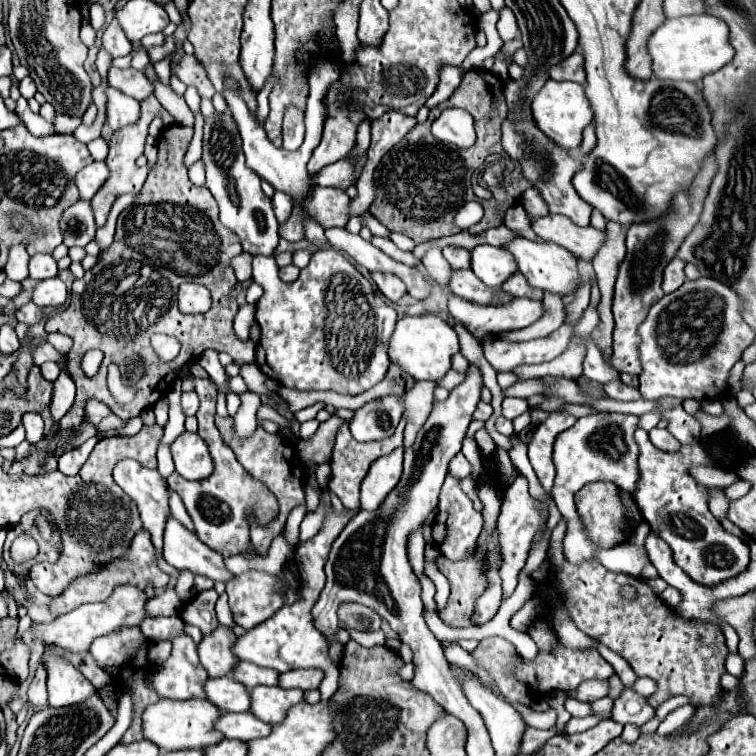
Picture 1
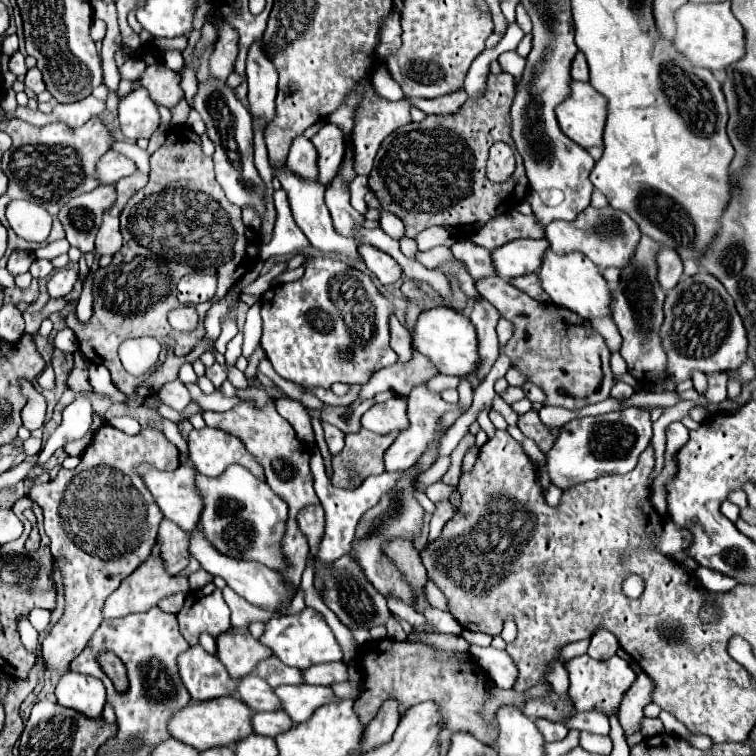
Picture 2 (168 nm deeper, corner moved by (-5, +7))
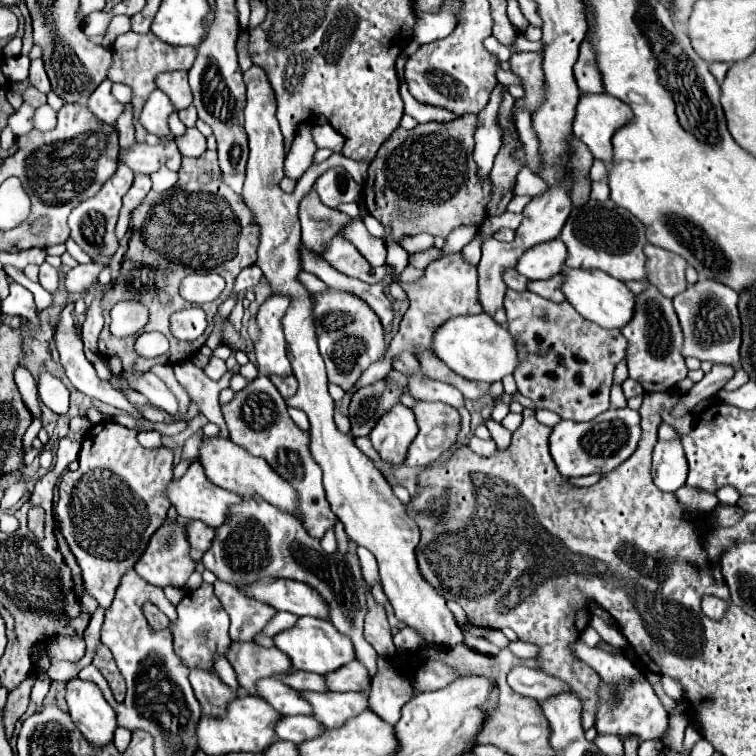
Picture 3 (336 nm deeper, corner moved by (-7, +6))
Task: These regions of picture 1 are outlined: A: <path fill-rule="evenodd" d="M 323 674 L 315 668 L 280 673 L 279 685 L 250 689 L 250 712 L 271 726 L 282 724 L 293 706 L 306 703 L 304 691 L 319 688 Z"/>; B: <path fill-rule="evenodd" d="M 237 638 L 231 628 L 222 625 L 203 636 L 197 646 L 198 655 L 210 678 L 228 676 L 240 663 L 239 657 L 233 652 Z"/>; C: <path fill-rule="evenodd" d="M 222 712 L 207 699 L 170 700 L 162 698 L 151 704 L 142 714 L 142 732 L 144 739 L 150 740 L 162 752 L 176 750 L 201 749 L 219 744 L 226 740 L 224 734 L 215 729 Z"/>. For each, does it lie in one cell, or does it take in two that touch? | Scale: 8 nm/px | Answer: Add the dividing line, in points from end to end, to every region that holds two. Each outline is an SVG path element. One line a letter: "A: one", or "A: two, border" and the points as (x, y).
A: two, border (277, 685), (291, 688), (304, 690)
B: one
C: one

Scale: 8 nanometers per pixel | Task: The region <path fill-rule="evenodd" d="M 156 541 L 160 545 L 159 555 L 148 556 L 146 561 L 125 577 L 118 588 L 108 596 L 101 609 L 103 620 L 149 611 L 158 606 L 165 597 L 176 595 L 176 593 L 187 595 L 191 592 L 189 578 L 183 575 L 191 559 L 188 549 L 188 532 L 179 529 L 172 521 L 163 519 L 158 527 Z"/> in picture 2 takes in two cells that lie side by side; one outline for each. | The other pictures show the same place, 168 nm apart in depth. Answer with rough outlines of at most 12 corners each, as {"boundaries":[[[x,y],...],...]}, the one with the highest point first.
{"boundaries":[[[163,519],[156,541],[169,575],[182,575],[191,556],[188,532]],[[148,556],[103,603],[103,620],[149,611],[191,592]]]}

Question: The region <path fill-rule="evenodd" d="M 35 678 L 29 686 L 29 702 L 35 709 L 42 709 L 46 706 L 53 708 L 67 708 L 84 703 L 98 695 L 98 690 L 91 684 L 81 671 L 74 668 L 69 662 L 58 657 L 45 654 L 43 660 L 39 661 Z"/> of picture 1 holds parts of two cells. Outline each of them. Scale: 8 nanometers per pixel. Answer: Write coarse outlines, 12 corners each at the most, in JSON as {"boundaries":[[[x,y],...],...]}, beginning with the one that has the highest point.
{"boundaries":[[[48,654],[48,707],[72,707],[98,695],[69,662]],[[39,661],[28,688],[28,705],[48,705],[48,673]]]}

